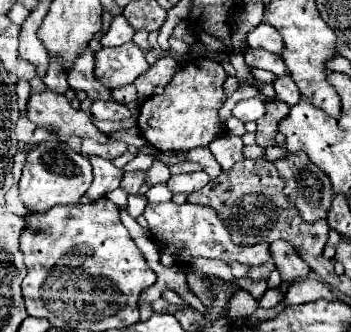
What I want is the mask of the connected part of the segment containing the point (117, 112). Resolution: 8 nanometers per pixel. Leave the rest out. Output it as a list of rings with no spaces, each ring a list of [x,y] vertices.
[[[114,99],[94,101],[90,113],[94,119],[106,119],[106,121],[124,121],[130,117],[130,109],[126,107],[126,103],[118,103]]]

